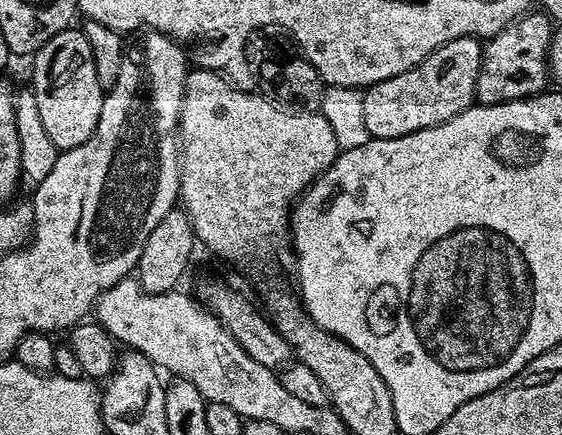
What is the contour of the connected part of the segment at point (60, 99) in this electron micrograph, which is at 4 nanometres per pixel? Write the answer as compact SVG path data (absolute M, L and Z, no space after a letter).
M69 28L58 32L58 36L42 44L31 62L30 88L34 92L34 100L38 100L38 112L50 140L54 140L61 152L86 144L98 128L98 116L102 116L106 91L98 84L90 40L86 40L83 29Z

